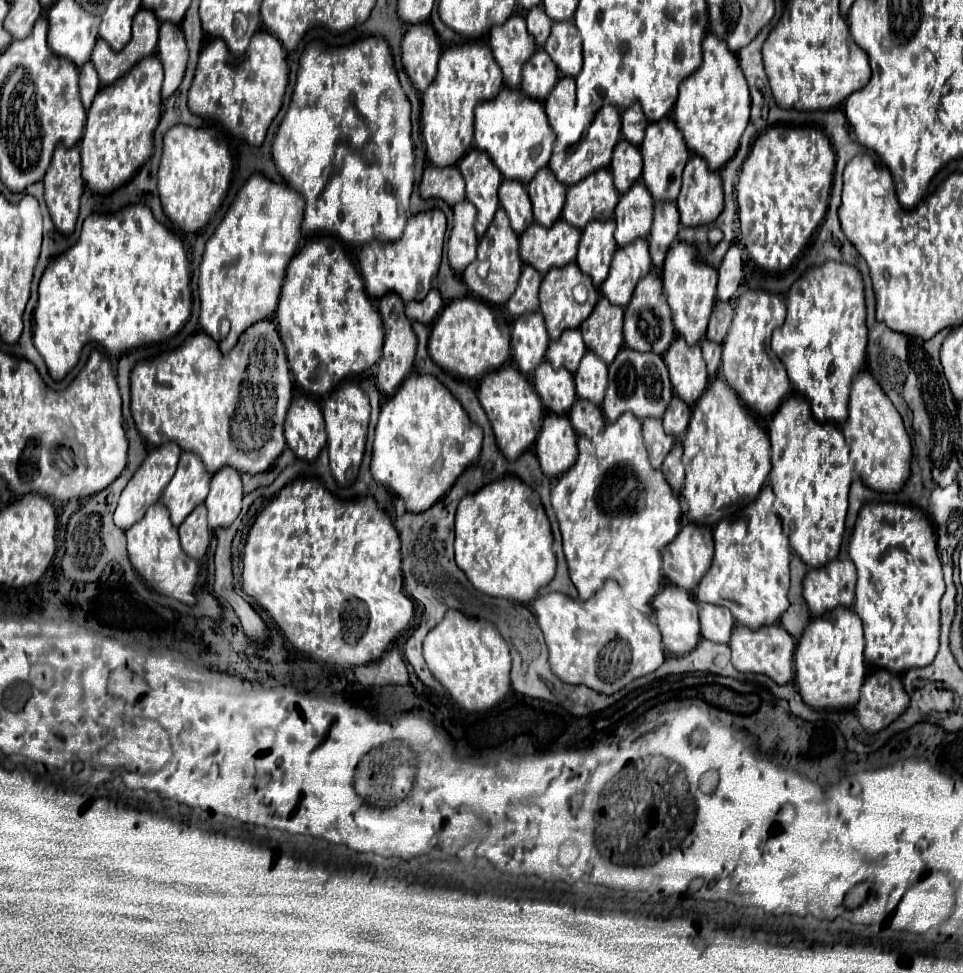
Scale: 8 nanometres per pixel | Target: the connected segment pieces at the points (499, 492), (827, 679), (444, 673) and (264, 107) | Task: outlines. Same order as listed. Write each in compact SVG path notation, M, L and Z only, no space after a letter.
M503 478L463 498L455 514L455 562L475 590L529 604L557 570L553 534L539 494L519 478Z
M833 610L823 618L813 618L797 642L795 684L805 704L815 710L853 708L865 680L863 626L853 610Z
M447 612L447 616L443 618L441 624L437 624L425 638L423 644L423 654L427 660L427 666L431 668L431 672L435 674L435 678L449 690L449 694L453 696L453 700L465 708L467 712L483 712L493 708L497 702L501 702L505 698L505 694L509 692L511 684L509 684L509 670L511 670L511 654L509 654L509 646L507 642L499 636L499 632L495 630L495 626L491 626L489 622L483 620L475 620L475 618L467 618L461 612Z
M261 30L251 38L245 56L235 60L237 62L233 62L231 54L227 54L223 42L207 40L199 54L187 104L195 116L219 122L233 138L241 138L251 146L261 146L267 128L271 126L283 104L289 76L287 56L283 54L283 48L279 46L279 42L275 42L275 38Z

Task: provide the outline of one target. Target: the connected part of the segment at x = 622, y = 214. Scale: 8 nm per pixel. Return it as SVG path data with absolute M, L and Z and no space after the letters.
M639 180L627 194L621 194L615 208L615 240L619 246L627 246L637 238L647 238L653 222L653 198L645 184Z

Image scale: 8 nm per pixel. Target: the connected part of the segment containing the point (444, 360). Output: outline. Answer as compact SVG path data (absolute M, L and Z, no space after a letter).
M459 298L445 306L439 318L435 318L427 342L427 352L429 358L451 376L463 380L481 380L485 374L499 370L499 366L507 362L511 356L509 342L509 326L493 306L487 306L487 302L477 298Z

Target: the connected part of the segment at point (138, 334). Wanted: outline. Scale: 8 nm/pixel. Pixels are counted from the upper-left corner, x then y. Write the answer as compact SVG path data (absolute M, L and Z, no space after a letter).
M129 206L113 216L91 214L83 222L79 242L55 258L39 282L33 342L47 364L49 376L57 382L63 380L79 362L81 348L89 342L97 342L107 354L119 356L131 348L159 344L181 332L193 304L189 280L189 262L181 238L161 226L147 206Z

